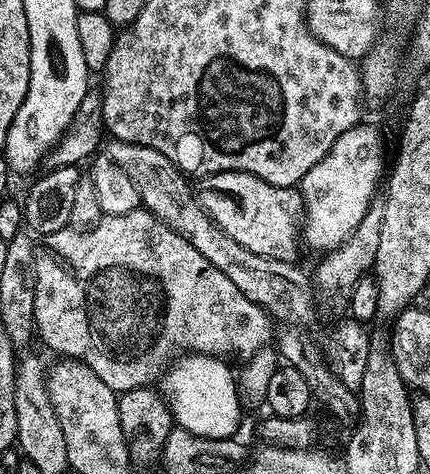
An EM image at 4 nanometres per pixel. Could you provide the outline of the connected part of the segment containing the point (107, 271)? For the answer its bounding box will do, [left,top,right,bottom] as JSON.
[35,206,272,394]

